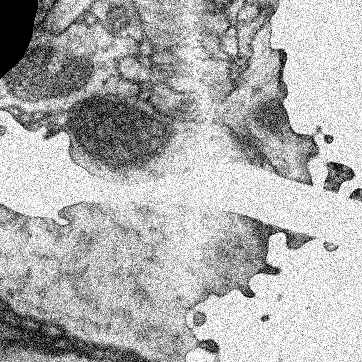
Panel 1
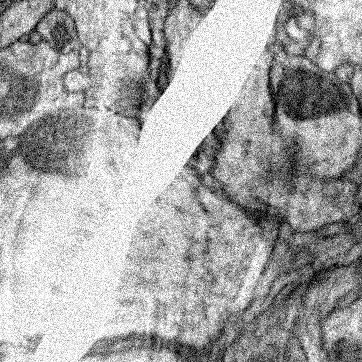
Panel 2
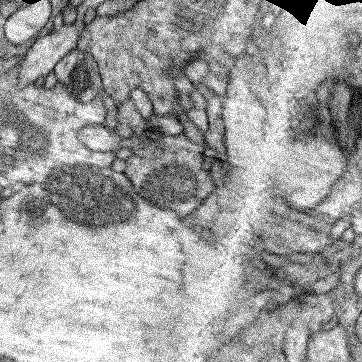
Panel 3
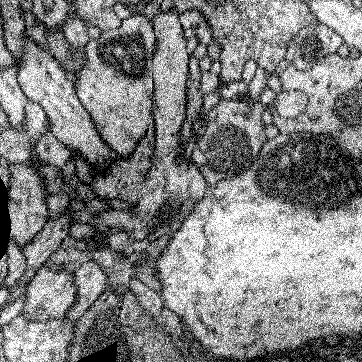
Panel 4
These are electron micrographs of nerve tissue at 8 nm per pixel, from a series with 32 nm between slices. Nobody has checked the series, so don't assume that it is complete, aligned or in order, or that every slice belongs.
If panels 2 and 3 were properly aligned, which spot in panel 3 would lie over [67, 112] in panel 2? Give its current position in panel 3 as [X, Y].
[92, 170]

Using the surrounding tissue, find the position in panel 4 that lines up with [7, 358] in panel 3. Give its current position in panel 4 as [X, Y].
[320, 337]

